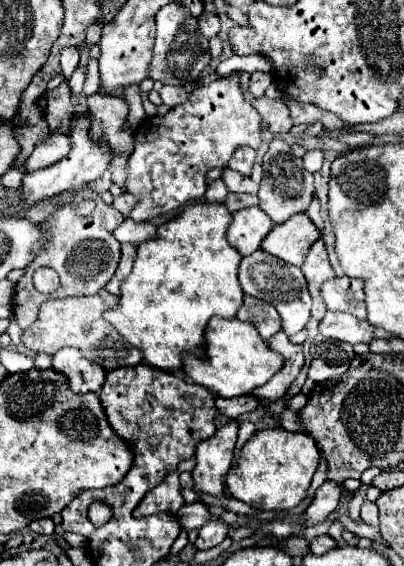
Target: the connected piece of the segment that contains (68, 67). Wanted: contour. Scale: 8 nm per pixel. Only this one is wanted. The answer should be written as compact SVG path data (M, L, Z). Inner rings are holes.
M65 47L61 51L61 71L63 71L63 75L71 77L73 71L75 71L75 67L77 67L77 63L79 63L77 49L75 47Z

